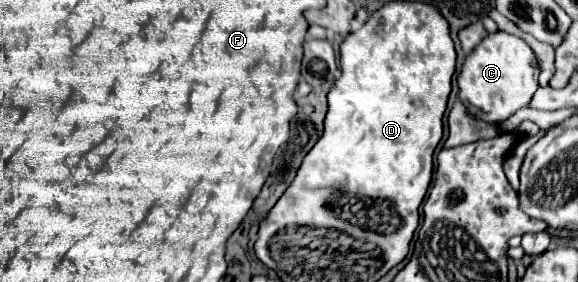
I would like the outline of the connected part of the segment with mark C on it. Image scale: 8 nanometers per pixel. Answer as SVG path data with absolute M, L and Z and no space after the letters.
M497 31L487 35L473 49L473 53L467 55L461 73L457 77L459 99L467 107L469 115L489 125L499 125L505 119L509 119L515 111L529 105L533 93L539 87L537 77L539 77L539 69L529 45L515 35Z

